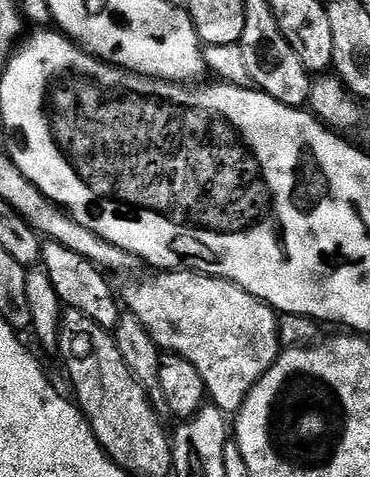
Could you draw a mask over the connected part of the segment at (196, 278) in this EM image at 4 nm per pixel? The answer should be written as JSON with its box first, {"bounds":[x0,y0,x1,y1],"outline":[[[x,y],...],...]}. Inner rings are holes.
{"bounds":[124,270,280,414],"outline":[[[162,270],[143,284],[128,285],[126,296],[124,292],[124,304],[132,315],[144,322],[148,334],[152,334],[163,353],[179,356],[196,366],[200,378],[204,378],[204,386],[213,407],[219,408],[223,414],[238,413],[248,390],[252,390],[258,379],[274,365],[280,351],[279,317],[274,309],[248,294],[240,286],[215,276]]]}

